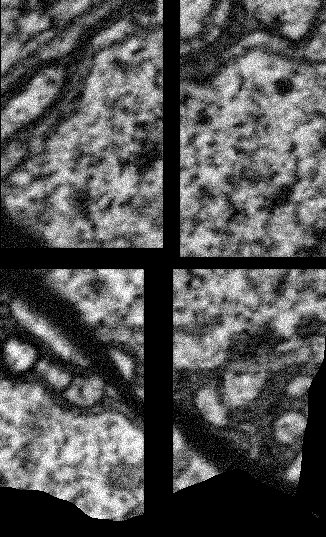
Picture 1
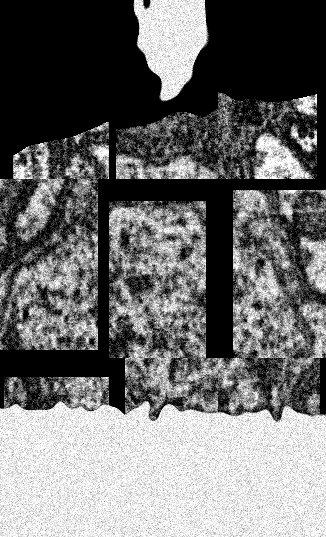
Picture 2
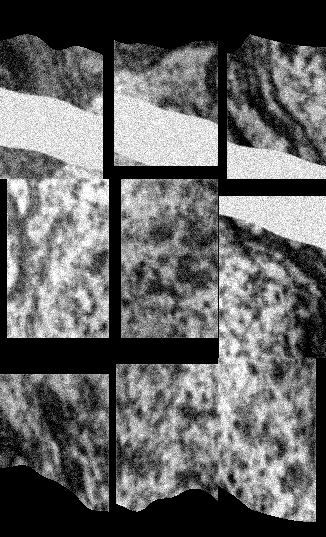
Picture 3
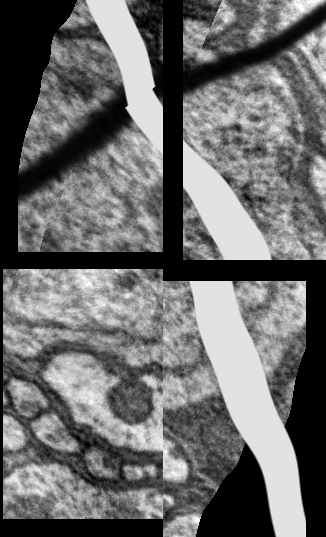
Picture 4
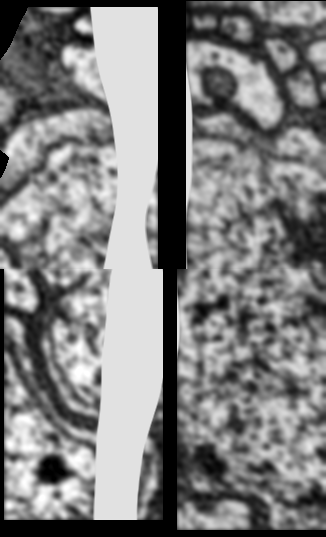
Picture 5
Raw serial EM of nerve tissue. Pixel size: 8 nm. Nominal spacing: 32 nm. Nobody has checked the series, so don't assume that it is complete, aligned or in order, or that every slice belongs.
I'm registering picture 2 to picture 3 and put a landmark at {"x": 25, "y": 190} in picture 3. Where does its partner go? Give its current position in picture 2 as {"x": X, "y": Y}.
{"x": 281, "y": 198}

